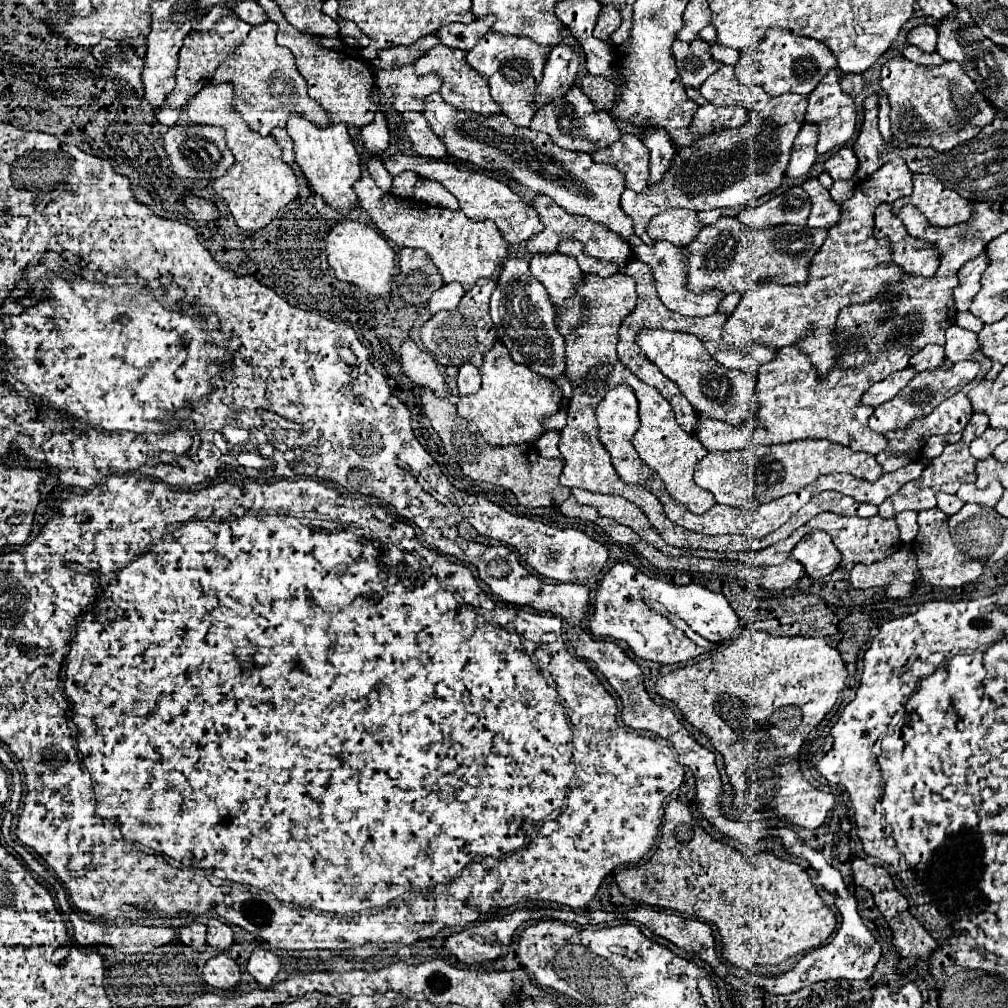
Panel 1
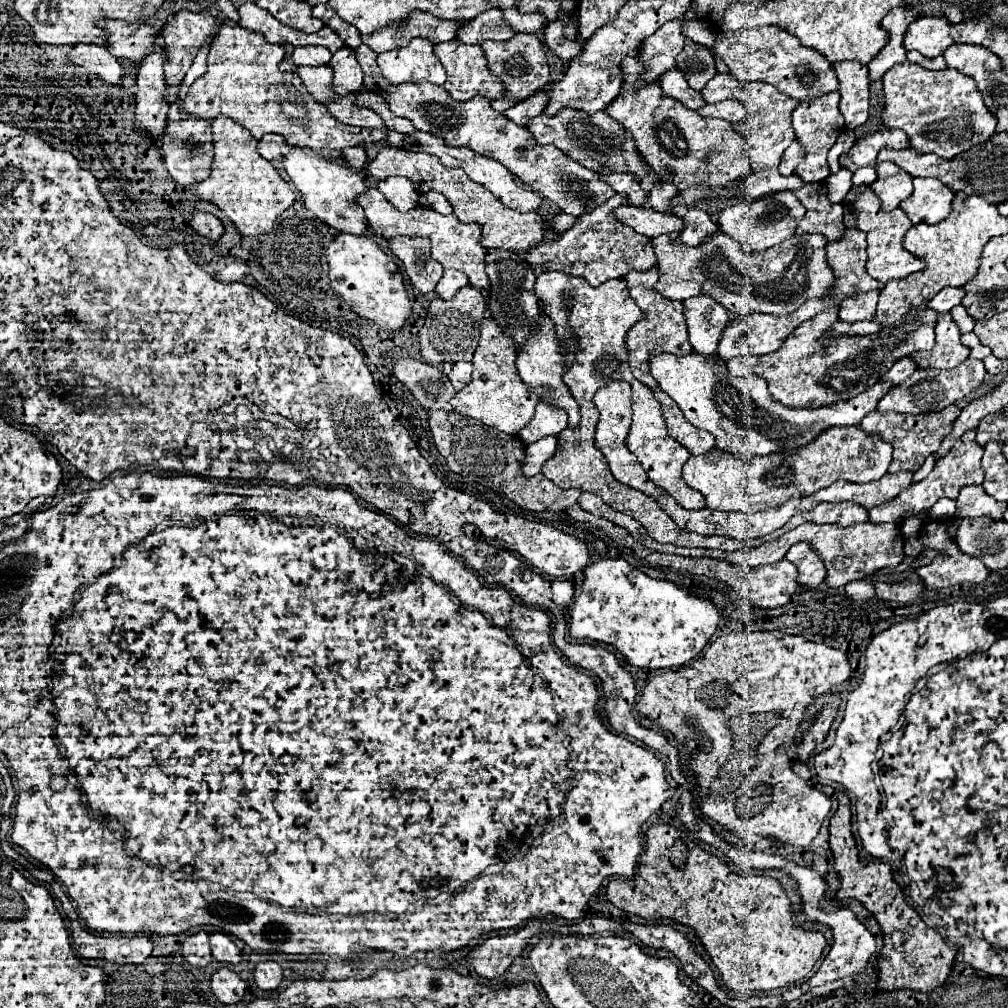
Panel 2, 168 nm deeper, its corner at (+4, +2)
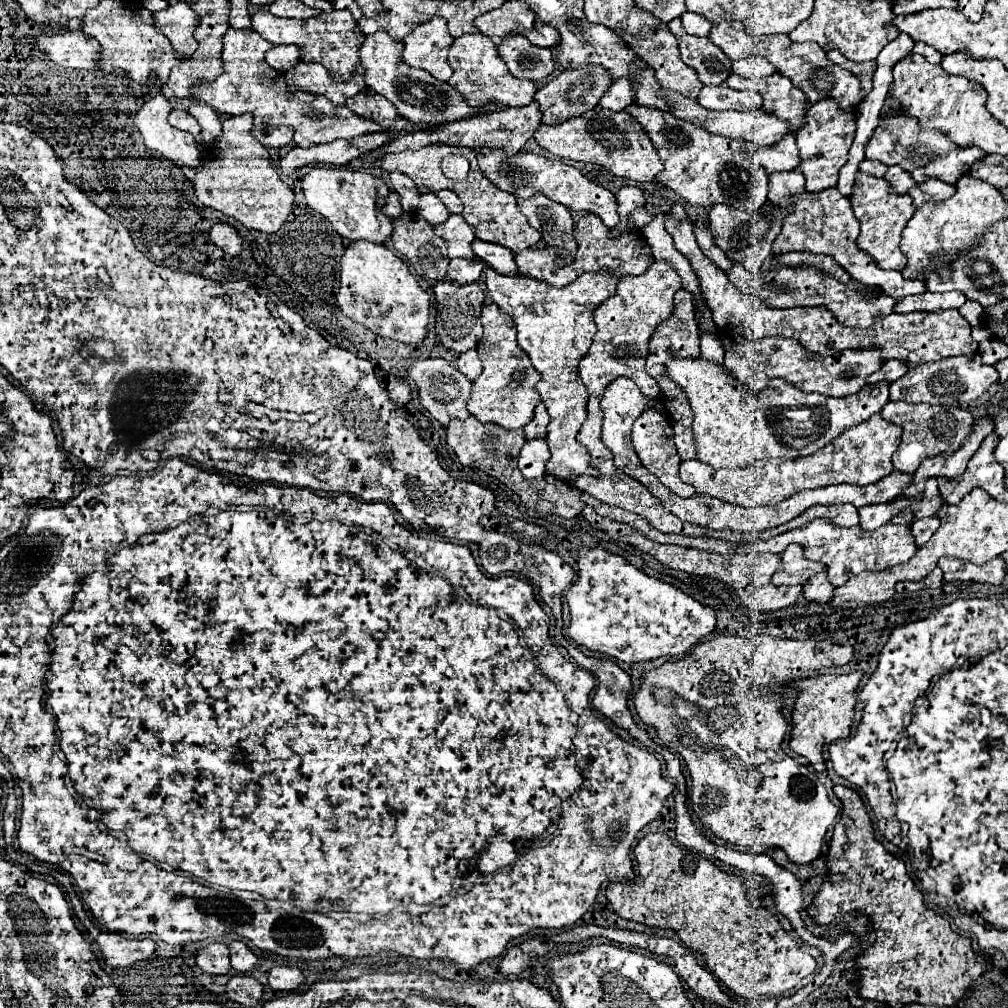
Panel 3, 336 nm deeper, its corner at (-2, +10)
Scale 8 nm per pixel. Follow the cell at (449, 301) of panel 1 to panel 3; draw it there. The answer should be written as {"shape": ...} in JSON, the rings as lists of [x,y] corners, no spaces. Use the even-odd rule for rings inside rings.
{"shape":[[[455,258],[449,262],[447,268],[447,278],[455,284],[471,284],[477,282],[481,278],[481,272],[487,264],[483,260],[463,260],[463,258]]]}

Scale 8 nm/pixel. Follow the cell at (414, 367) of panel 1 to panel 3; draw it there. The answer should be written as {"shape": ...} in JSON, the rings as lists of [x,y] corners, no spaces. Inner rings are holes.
{"shape":[[[443,358],[415,360],[413,366],[407,370],[407,374],[419,388],[419,402],[441,426],[447,426],[451,418],[457,418],[457,420],[469,418],[465,402],[471,396],[471,380],[467,380],[451,362]]]}

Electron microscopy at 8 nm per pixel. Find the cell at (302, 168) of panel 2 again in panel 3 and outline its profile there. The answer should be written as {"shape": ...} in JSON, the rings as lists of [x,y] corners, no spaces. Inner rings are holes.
{"shape":[[[313,168],[301,180],[301,186],[307,204],[323,218],[327,218],[339,236],[351,242],[367,240],[373,244],[385,244],[391,238],[393,220],[381,214],[381,208],[387,204],[389,196],[389,186],[385,184],[385,180],[365,172],[347,172],[343,168]]]}

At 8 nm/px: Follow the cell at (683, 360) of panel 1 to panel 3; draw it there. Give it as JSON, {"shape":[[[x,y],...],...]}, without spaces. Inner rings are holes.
{"shape":[[[703,358],[671,360],[671,364],[667,364],[667,372],[687,392],[691,400],[691,410],[695,412],[693,418],[693,440],[697,448],[695,458],[703,460],[713,468],[743,468],[753,460],[765,460],[765,458],[797,460],[801,456],[811,456],[819,448],[827,446],[837,436],[841,436],[847,428],[869,420],[873,414],[879,414],[881,408],[889,402],[889,384],[883,382],[867,384],[855,396],[847,396],[839,400],[839,398],[827,398],[819,394],[805,394],[797,388],[791,388],[791,384],[787,384],[781,378],[771,380],[771,386],[761,394],[751,394],[737,384],[737,378],[729,370],[721,370],[717,364],[711,364],[709,360]]]}

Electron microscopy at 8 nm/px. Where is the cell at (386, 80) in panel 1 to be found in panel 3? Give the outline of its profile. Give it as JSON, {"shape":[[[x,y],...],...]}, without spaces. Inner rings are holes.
{"shape":[[[431,18],[415,26],[413,32],[405,38],[403,62],[427,70],[439,82],[447,82],[453,74],[447,62],[451,44],[453,36],[447,30],[447,22],[443,18]]]}

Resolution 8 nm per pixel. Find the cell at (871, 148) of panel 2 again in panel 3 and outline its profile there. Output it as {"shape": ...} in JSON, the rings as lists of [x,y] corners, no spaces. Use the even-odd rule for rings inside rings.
{"shape":[[[895,116],[895,118],[881,118],[879,128],[875,130],[875,136],[869,140],[865,148],[867,160],[879,160],[887,166],[901,166],[905,172],[909,172],[917,184],[923,184],[929,178],[945,180],[947,184],[955,184],[961,176],[965,176],[971,166],[987,156],[977,146],[959,146],[953,140],[947,138],[943,130],[923,130],[919,126],[919,120],[911,116]]]}

